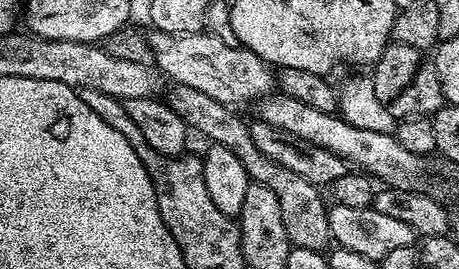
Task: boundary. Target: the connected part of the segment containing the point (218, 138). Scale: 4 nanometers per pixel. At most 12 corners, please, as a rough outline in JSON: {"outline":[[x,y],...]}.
{"outline":[[167,86],[169,107],[205,142],[234,151],[270,187],[288,242],[315,253],[332,241],[314,183],[268,159],[233,106]]}

